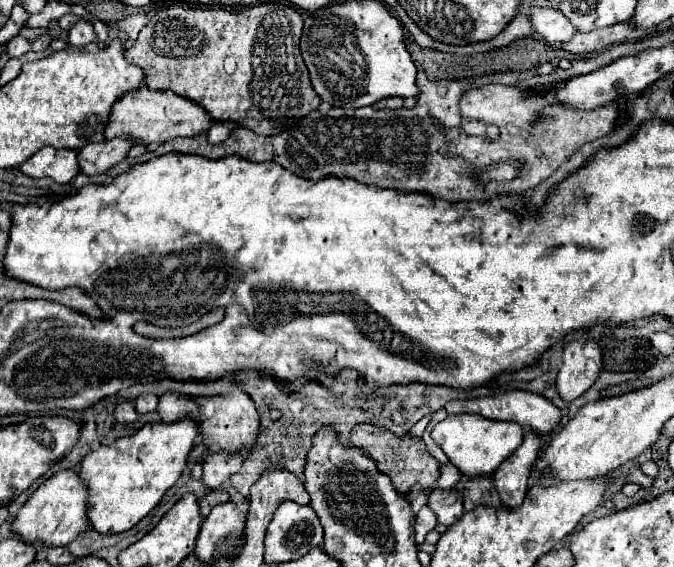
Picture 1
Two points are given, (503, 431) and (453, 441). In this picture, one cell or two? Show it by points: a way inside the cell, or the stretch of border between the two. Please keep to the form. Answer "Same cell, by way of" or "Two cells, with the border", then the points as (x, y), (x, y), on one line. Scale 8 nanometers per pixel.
Same cell, by way of (478, 438)

